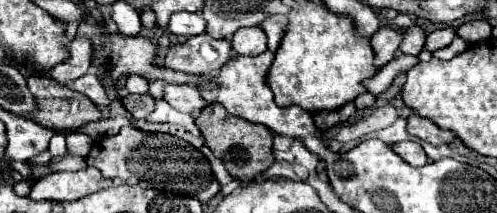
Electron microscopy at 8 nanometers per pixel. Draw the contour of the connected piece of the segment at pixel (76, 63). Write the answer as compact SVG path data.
M76 37L74 41L66 43L66 49L68 49L70 57L66 61L54 65L46 73L40 73L40 75L46 75L46 77L50 77L50 79L54 79L56 83L62 83L62 85L82 77L88 71L88 67L92 65L92 45L90 45L90 41L86 41L84 37Z

